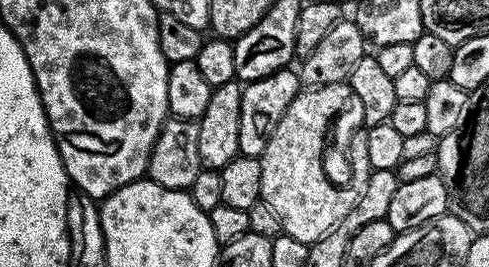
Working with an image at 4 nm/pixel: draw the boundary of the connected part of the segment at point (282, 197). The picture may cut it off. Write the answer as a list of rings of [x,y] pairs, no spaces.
[[[346,82],[311,86],[303,89],[288,104],[288,112],[280,116],[268,148],[264,148],[260,159],[260,192],[262,201],[267,202],[280,216],[282,233],[307,244],[320,240],[354,206],[355,195],[345,194],[338,186],[330,183],[322,167],[322,149],[326,146],[326,133],[334,117],[351,101],[352,95]]]

